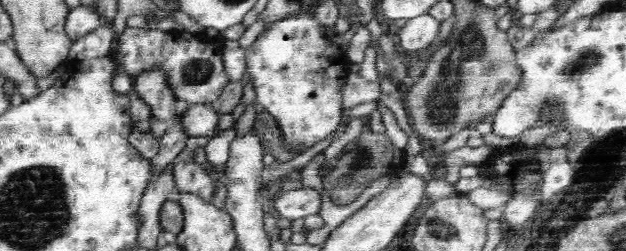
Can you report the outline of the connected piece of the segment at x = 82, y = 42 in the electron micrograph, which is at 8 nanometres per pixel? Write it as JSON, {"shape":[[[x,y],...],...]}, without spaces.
{"shape":[[[110,25],[99,27],[72,42],[68,61],[94,59],[112,55],[116,34]]]}

